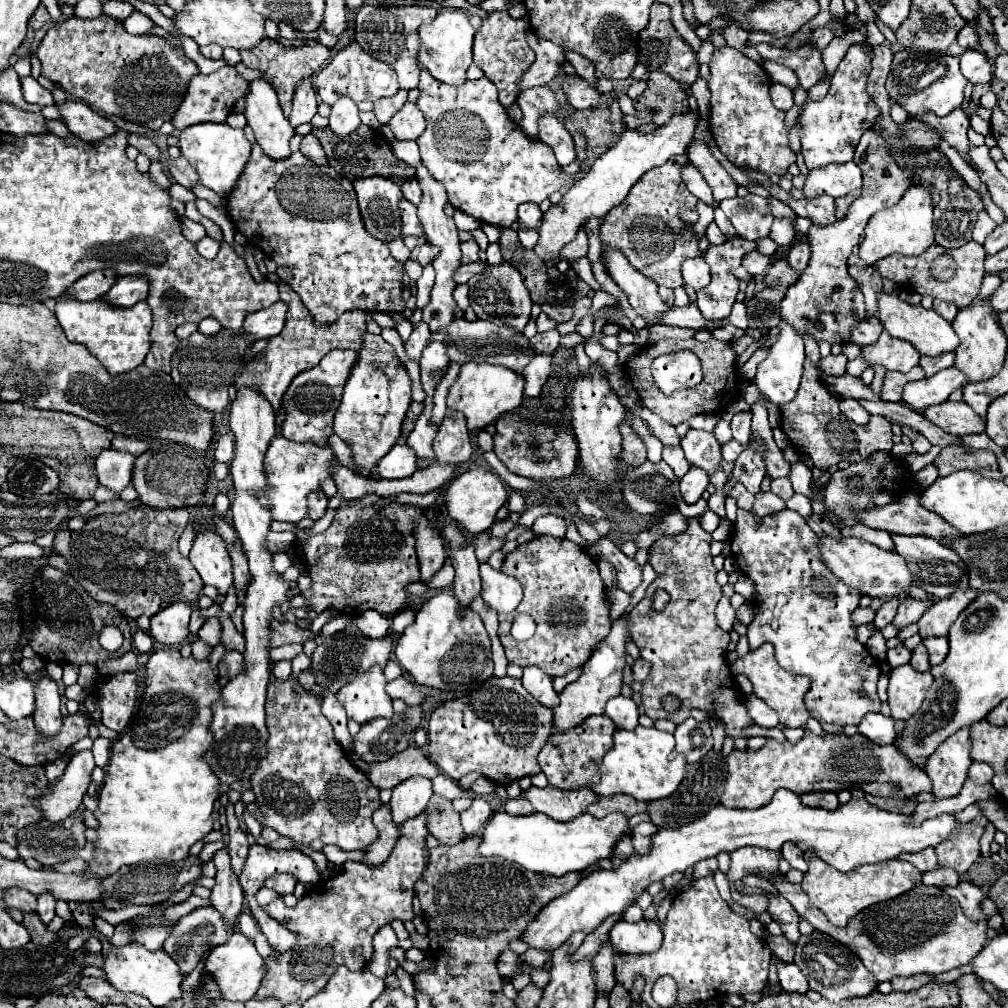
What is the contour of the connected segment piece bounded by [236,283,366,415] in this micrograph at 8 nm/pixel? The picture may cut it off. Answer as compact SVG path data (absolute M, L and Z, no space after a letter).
M278 283L278 289L280 289L280 299L288 303L286 325L284 325L282 333L278 333L276 337L270 339L270 343L266 347L266 355L262 359L252 361L250 365L246 365L244 371L242 371L242 375L240 375L240 379L236 381L236 389L250 387L250 389L260 391L270 401L270 405L272 405L272 409L274 409L276 415L280 413L280 401L282 401L284 391L288 389L290 381L298 373L302 373L302 371L318 365L320 359L328 351L332 351L332 349L354 349L354 351L358 351L360 345L362 345L362 333L366 331L366 323L364 323L366 313L364 311L358 311L358 309L356 311L346 311L332 325L316 327L312 323L310 313L302 305L300 297L290 289L290 285Z

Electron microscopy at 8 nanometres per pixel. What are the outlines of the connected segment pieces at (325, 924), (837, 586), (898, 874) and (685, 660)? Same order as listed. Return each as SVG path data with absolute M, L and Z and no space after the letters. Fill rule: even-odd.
M424 811L422 815L404 821L402 839L382 865L372 867L360 861L346 861L336 877L314 883L296 907L286 907L282 897L268 903L264 911L290 931L298 933L298 943L290 953L278 953L266 959L268 971L256 995L274 995L284 1005L292 1001L304 1003L310 995L320 993L326 987L326 981L340 965L346 965L352 971L366 967L372 955L374 933L392 919L414 919L414 883L428 863L426 837L428 829Z
M738 509L730 535L732 557L738 563L740 571L752 577L758 591L758 599L754 605L756 617L748 625L748 641L752 651L764 643L772 643L780 667L790 673L808 675L812 679L812 685L804 697L806 709L812 717L836 725L858 725L866 713L880 711L880 699L876 693L880 667L868 653L868 649L858 643L856 625L852 625L850 621L850 613L858 607L862 593L844 585L838 577L834 577L834 573L830 573L830 569L826 569L826 563L822 561L822 553L818 549L818 541L820 537L796 511L784 509L774 515L758 517L752 511Z
M804 853L804 857L808 861L808 871L800 885L810 895L810 905L824 911L824 915L838 927L844 927L846 921L850 917L854 917L858 911L862 911L874 903L898 897L898 895L910 891L914 885L922 883L922 873L918 873L918 869L914 869L914 865L910 865L908 861L902 861L902 859L860 865L852 871L838 873L834 867L826 865L826 861L822 861L820 857L814 857L814 853Z
M698 517L690 519L690 527L686 529L686 533L676 535L676 537L662 537L658 539L652 547L650 547L650 557L648 557L650 565L656 571L656 579L654 583L648 587L646 597L630 611L630 631L632 631L632 641L636 643L636 647L640 649L642 659L652 663L650 675L644 681L642 687L642 705L646 709L646 715L650 719L672 719L676 725L682 723L682 709L690 715L690 709L702 709L708 711L708 715L724 721L726 725L726 735L740 739L742 737L742 729L746 725L752 723L752 719L746 713L744 703L740 701L740 691L734 687L734 677L730 675L730 667L726 661L726 645L730 643L730 635L726 631L722 631L716 623L716 603L722 597L722 587L716 581L716 569L712 565L712 555L710 555L710 533L706 533L700 527ZM656 589L666 589L670 593L670 599L664 611L654 611L652 609L652 595L656 593ZM666 695L672 695L676 699L680 699L680 707L674 713L668 713L662 705L662 699Z

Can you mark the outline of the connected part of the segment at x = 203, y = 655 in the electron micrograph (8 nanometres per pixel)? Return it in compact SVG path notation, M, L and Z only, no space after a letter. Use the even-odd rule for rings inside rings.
M200 637L194 639L194 643L192 643L192 655L196 659L208 659L210 653L212 653L212 647L208 643L204 643Z

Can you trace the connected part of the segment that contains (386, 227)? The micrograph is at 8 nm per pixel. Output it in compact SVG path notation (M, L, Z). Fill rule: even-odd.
M374 175L356 179L354 189L368 233L382 241L392 241L400 237L402 221L398 203L404 197L400 183L390 177Z

